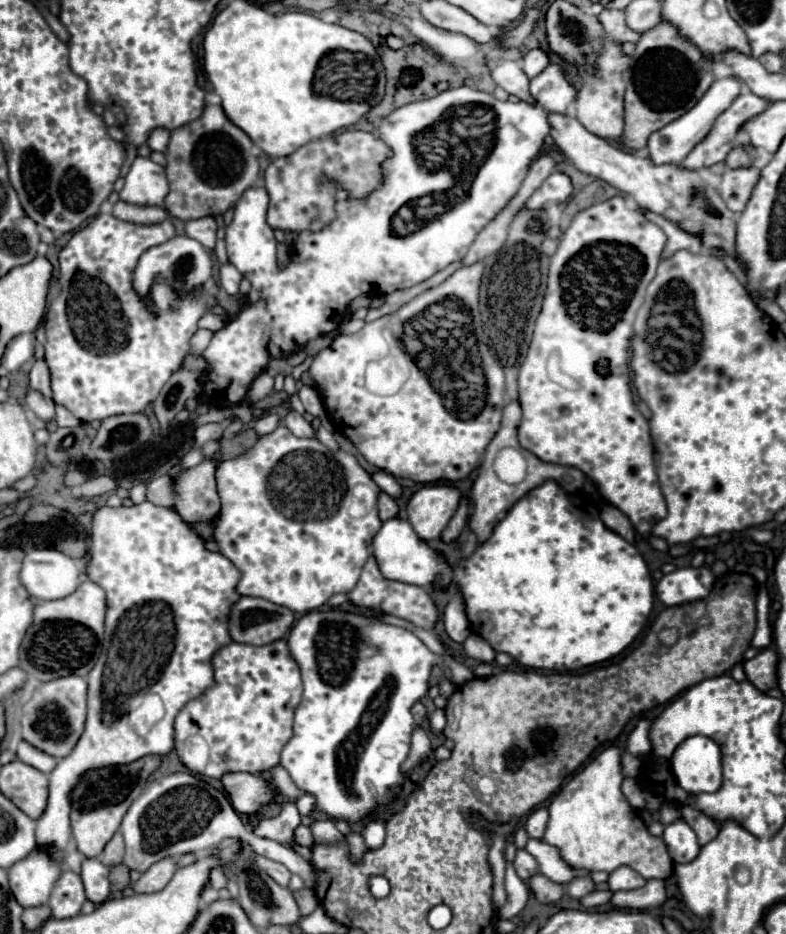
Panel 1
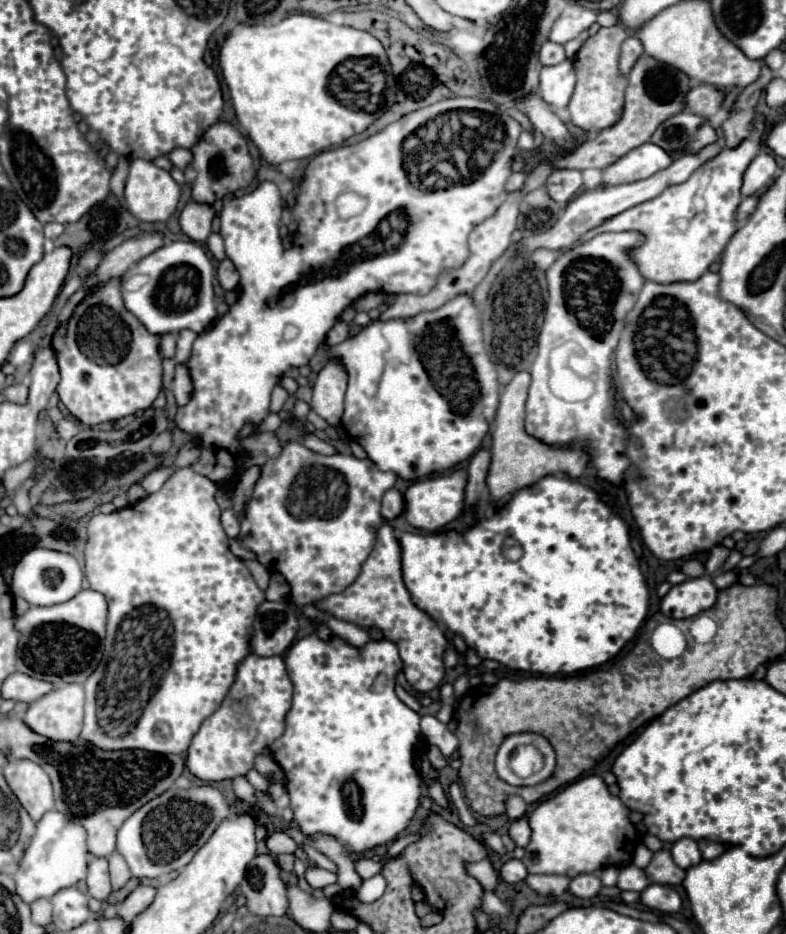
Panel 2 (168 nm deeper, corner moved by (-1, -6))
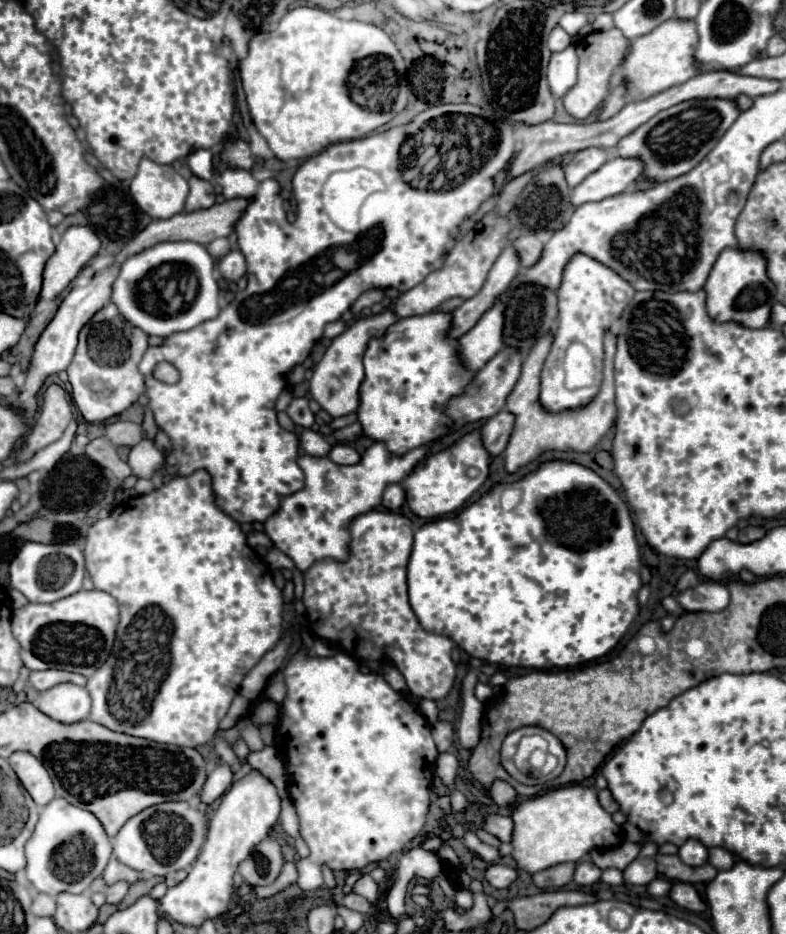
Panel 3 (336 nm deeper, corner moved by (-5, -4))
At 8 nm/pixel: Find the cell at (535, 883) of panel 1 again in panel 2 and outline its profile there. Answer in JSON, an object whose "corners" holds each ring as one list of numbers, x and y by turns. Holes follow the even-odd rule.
{"corners":[[528,875,526,883,544,897,560,897,568,889,570,879,564,875]]}

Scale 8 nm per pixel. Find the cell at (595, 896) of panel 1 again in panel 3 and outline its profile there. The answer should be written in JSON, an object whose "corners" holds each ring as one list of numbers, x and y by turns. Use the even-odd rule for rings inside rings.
{"corners":[[656,877,650,885,648,885,648,893,650,895,656,895,656,897,662,897,662,895,668,895,672,889,672,883,664,877]]}

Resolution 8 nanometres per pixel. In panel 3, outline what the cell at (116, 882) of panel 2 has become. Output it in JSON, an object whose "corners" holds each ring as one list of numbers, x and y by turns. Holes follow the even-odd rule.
{"corners":[[126,883,108,885,108,889,106,889,106,903,110,903,110,905,120,905,126,893,128,893,128,885,126,885]]}

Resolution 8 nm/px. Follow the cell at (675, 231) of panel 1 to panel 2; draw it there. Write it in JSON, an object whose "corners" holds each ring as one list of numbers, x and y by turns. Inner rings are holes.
{"corners":[[758,121,750,131,750,137,740,147,722,149,720,155,716,155,710,163,704,163,686,183,668,187,662,195,632,207,614,219,608,219,602,227,596,227,590,235,584,235,582,241,602,231,640,231,646,235,646,243,638,247,638,251,632,251,632,255,644,279,656,283,698,279,698,275,704,275,710,263,720,257,726,243,738,229,734,211,742,201,742,173,760,151,762,131,764,125]]}

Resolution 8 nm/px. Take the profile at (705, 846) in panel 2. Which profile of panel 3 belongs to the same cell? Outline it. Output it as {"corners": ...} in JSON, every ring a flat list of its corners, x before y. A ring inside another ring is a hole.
{"corners":[[722,847,710,849,710,859,708,859,708,861,710,861,718,871,726,871,726,869,730,869,730,867,736,863,734,855,732,855,730,851,722,849]]}

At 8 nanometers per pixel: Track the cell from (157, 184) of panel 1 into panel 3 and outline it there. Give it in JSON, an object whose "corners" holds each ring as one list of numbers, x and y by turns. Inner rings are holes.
{"corners":[[142,159,130,183,130,193,138,207,152,219,170,219,184,211,188,181,172,165]]}

